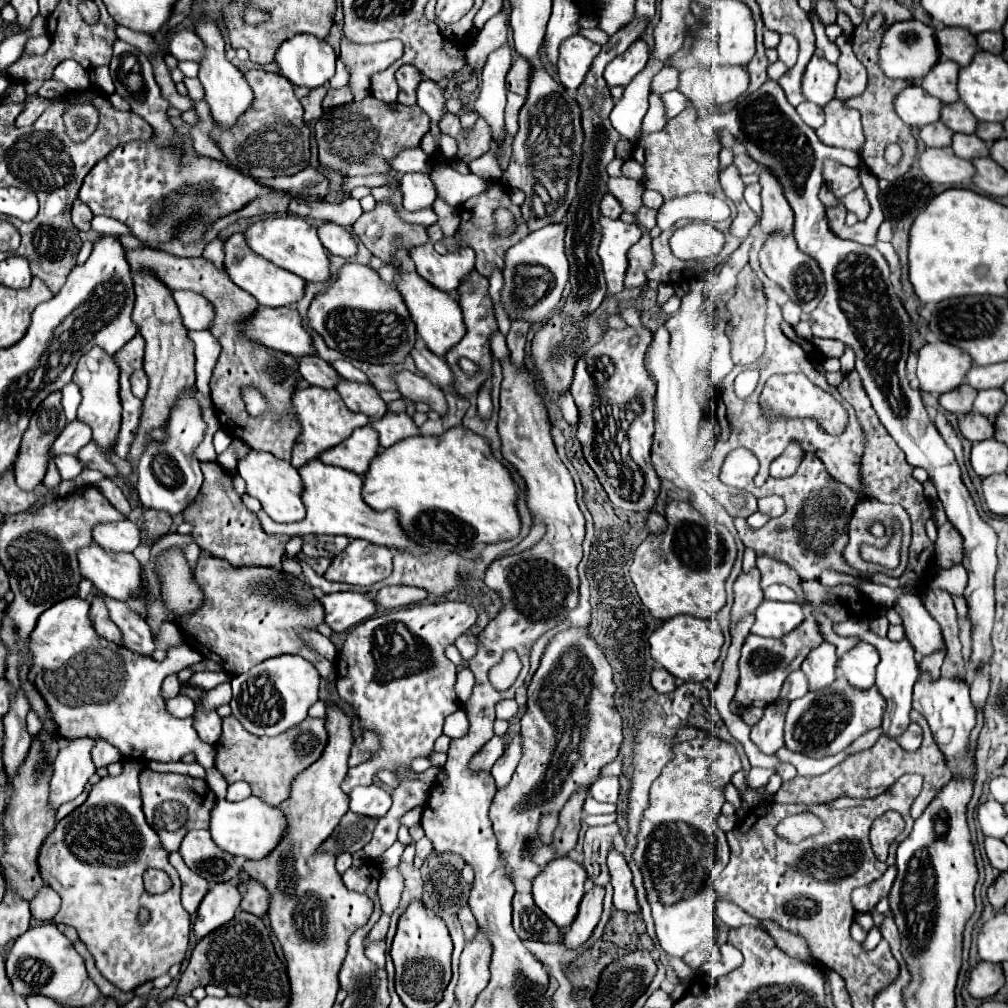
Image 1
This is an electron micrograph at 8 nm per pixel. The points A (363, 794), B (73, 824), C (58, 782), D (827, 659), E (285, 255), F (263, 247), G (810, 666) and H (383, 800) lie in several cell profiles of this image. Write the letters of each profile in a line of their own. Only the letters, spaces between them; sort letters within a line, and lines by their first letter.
A H
B
C
D G
E F

